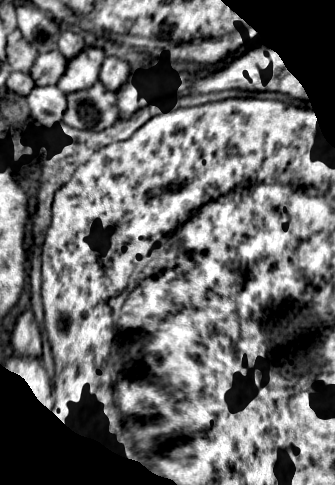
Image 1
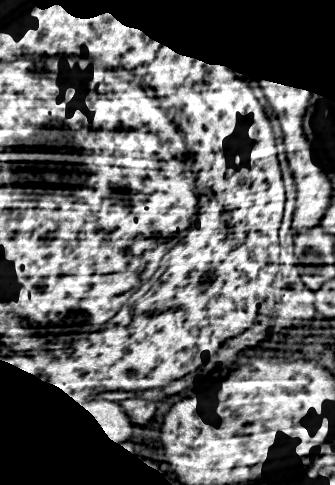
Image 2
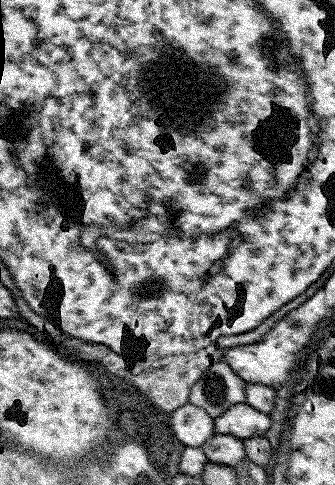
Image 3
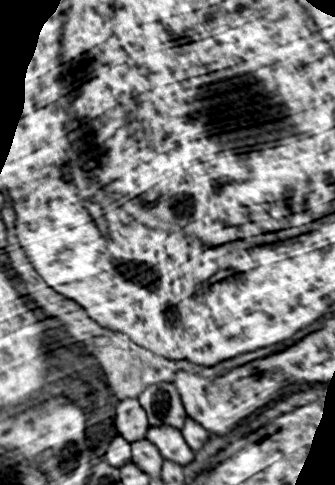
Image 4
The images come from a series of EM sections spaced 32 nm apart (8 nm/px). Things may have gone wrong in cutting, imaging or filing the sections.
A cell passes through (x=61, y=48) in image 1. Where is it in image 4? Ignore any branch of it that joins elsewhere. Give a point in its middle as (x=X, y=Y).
(x=173, y=475)

